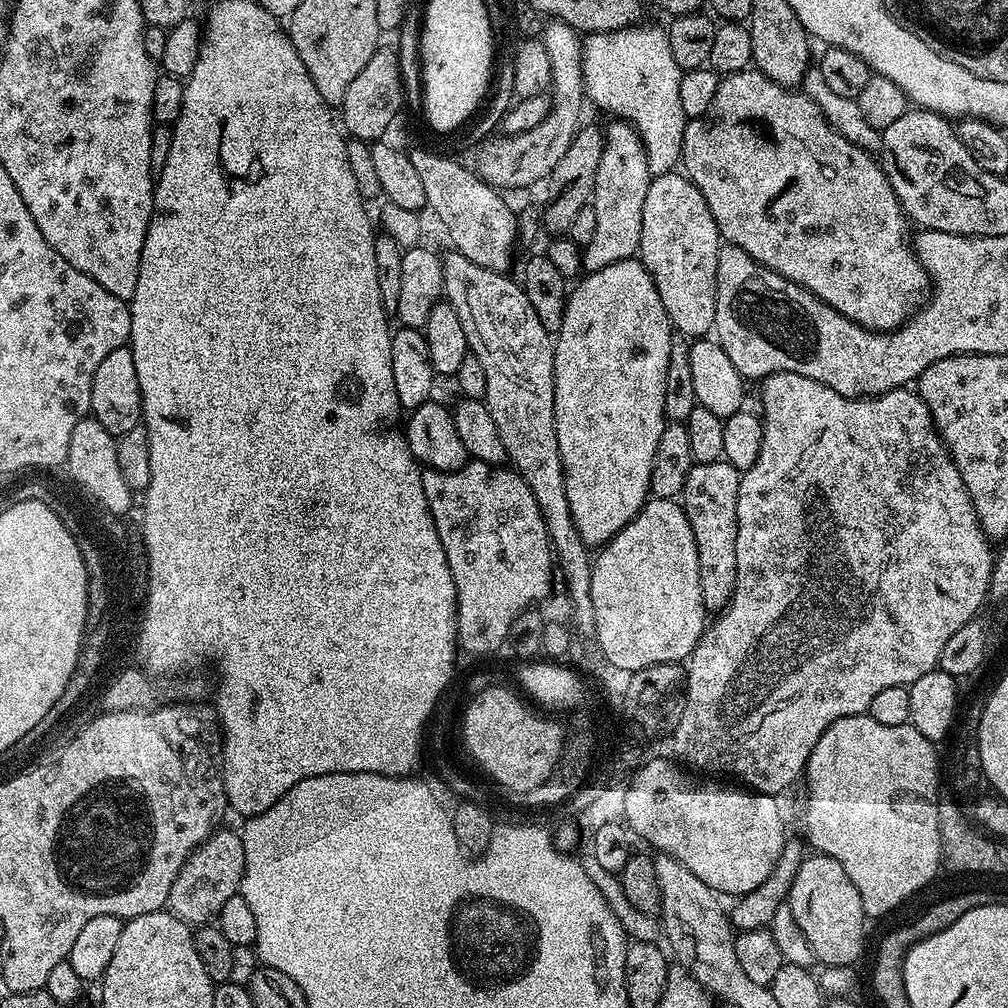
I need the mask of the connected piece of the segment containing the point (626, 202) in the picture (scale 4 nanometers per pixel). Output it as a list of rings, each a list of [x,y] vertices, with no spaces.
[[[619,118],[611,122],[613,124],[609,128],[603,129],[604,149],[602,158],[598,158],[598,174],[590,201],[597,219],[597,229],[582,250],[581,269],[585,273],[605,269],[614,262],[633,259],[639,253],[643,203],[653,178],[644,143],[635,128]]]

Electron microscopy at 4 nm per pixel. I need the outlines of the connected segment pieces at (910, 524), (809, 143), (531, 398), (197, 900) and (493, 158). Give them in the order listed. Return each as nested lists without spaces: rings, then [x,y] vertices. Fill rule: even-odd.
[[[771,372],[769,376],[764,377],[759,388],[760,400],[764,403],[764,412],[762,411],[764,437],[762,438],[762,450],[758,450],[758,462],[754,462],[754,466],[750,466],[744,471],[738,486],[738,542],[736,543],[738,578],[736,579],[734,594],[730,598],[730,602],[726,605],[724,611],[713,619],[716,621],[713,624],[711,621],[710,626],[705,627],[703,636],[696,644],[696,649],[686,661],[686,687],[682,692],[682,707],[679,709],[678,719],[675,721],[677,724],[676,733],[672,736],[672,748],[681,756],[679,759],[685,765],[693,764],[693,766],[688,766],[693,769],[701,768],[701,770],[696,769],[701,773],[724,771],[726,775],[733,776],[733,778],[728,778],[747,786],[751,791],[781,794],[780,792],[786,791],[795,780],[797,783],[803,777],[804,769],[808,766],[808,759],[818,742],[818,738],[822,738],[824,731],[834,722],[838,722],[838,718],[859,716],[867,713],[870,702],[881,690],[887,690],[890,686],[911,686],[915,680],[922,678],[922,674],[933,671],[939,665],[936,663],[939,662],[940,655],[947,650],[948,643],[951,640],[955,641],[959,637],[962,626],[969,624],[977,615],[976,611],[983,606],[984,600],[989,599],[988,583],[992,577],[994,548],[988,537],[984,535],[982,526],[978,522],[978,514],[972,505],[970,494],[962,482],[962,474],[958,474],[958,466],[954,466],[952,455],[944,447],[943,439],[940,433],[936,431],[936,423],[932,420],[932,415],[926,406],[926,402],[922,402],[919,391],[902,387],[895,388],[892,392],[887,392],[881,396],[870,396],[862,400],[855,400],[838,394],[838,390],[830,390],[830,386],[822,386],[822,382],[814,382],[814,378],[806,378],[802,374],[794,374],[793,372]]]
[[[757,70],[725,75],[718,86],[718,94],[714,94],[714,102],[710,102],[710,110],[706,110],[706,114],[702,114],[696,120],[688,120],[684,125],[682,168],[688,179],[694,182],[694,186],[702,190],[702,198],[706,198],[710,214],[714,214],[721,241],[746,250],[746,254],[753,256],[759,264],[802,286],[810,294],[838,310],[838,314],[853,320],[855,324],[860,324],[871,332],[893,332],[908,317],[919,312],[925,303],[926,293],[930,288],[928,272],[916,257],[910,232],[908,236],[910,221],[904,215],[904,208],[898,202],[883,168],[880,167],[879,159],[869,149],[859,148],[857,144],[850,142],[850,138],[838,134],[838,130],[834,130],[834,126],[826,122],[822,110],[818,110],[816,103],[809,96],[805,96],[803,91],[779,85]]]
[[[448,250],[448,253],[443,253],[442,256],[442,261],[444,264],[444,296],[446,297],[447,303],[452,305],[453,310],[458,314],[458,322],[462,322],[462,330],[466,330],[466,342],[468,343],[468,347],[470,349],[471,355],[474,355],[478,358],[478,362],[482,364],[483,370],[485,370],[486,374],[486,394],[483,398],[483,401],[485,404],[488,405],[488,409],[490,410],[490,418],[494,418],[494,422],[496,425],[498,425],[498,434],[502,438],[502,446],[506,446],[506,454],[508,455],[508,460],[510,461],[511,467],[515,469],[515,471],[520,473],[520,477],[524,479],[526,482],[526,486],[530,486],[530,494],[534,494],[534,502],[538,502],[538,510],[542,514],[542,518],[546,522],[546,530],[548,531],[548,540],[550,543],[552,543],[552,551],[554,553],[554,564],[555,567],[558,569],[559,575],[560,572],[562,575],[564,575],[564,588],[566,591],[568,591],[568,600],[570,603],[572,603],[572,620],[571,623],[574,625],[576,623],[576,628],[575,631],[578,633],[580,631],[580,636],[584,640],[589,640],[591,641],[593,637],[596,635],[596,623],[594,622],[594,602],[590,598],[590,578],[592,577],[592,561],[594,559],[593,553],[590,551],[589,545],[584,544],[582,542],[582,538],[578,534],[578,530],[574,526],[574,518],[570,514],[570,502],[566,502],[566,484],[564,482],[564,471],[562,470],[562,458],[558,454],[558,434],[554,430],[554,354],[552,353],[553,347],[554,347],[554,340],[553,337],[548,333],[546,330],[546,326],[542,326],[542,322],[538,322],[538,314],[534,314],[534,306],[530,306],[530,298],[526,298],[526,294],[524,293],[523,287],[519,283],[516,284],[514,281],[511,280],[511,275],[508,274],[501,274],[498,272],[491,272],[490,270],[486,270],[482,266],[478,266],[477,264],[471,264],[467,258],[465,258],[464,255],[462,255],[461,252],[455,251],[455,250]]]
[[[217,830],[188,857],[182,866],[166,905],[167,911],[189,926],[208,926],[219,917],[222,905],[237,895],[244,877],[244,838],[239,831]]]
[[[549,23],[549,28],[542,33],[546,50],[550,54],[552,67],[552,113],[534,130],[526,130],[517,136],[501,135],[500,140],[493,139],[483,145],[484,153],[480,156],[478,175],[491,188],[528,188],[531,184],[547,181],[552,175],[554,166],[558,166],[562,154],[570,150],[570,142],[574,142],[576,133],[582,127],[580,111],[586,105],[584,91],[584,71],[582,70],[582,36],[568,24]]]

